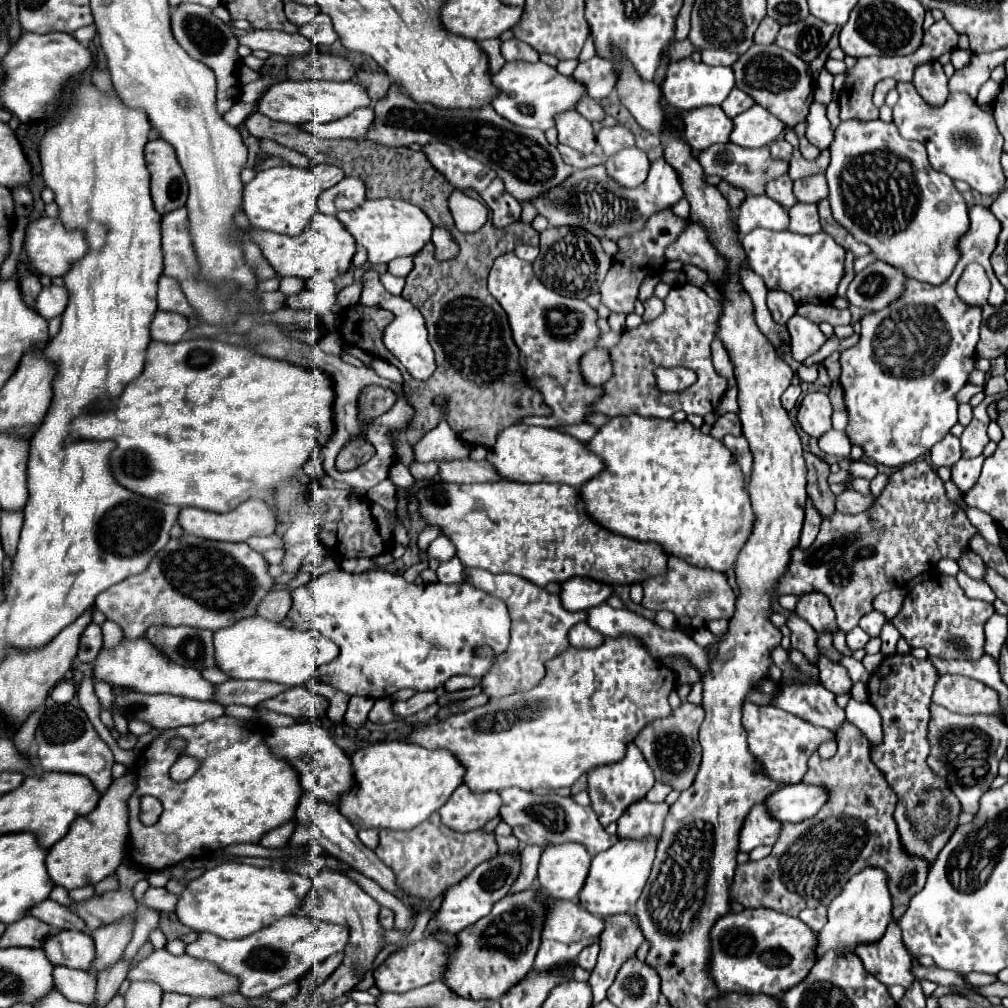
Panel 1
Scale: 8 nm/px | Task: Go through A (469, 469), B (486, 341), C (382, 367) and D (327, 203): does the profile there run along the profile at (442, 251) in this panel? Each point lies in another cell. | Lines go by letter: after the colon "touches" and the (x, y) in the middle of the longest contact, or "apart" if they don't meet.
A: apart
B: touches (446, 260)
C: apart
D: apart

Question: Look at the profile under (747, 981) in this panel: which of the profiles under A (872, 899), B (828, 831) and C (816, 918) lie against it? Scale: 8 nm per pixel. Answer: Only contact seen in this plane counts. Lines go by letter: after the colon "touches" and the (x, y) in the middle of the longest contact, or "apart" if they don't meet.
A: touches (816, 945)
B: touches (772, 909)
C: touches (807, 924)

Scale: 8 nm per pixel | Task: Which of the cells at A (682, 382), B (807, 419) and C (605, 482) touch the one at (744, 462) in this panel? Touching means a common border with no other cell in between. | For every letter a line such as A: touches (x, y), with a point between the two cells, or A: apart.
A: apart
B: apart
C: touches (735, 460)

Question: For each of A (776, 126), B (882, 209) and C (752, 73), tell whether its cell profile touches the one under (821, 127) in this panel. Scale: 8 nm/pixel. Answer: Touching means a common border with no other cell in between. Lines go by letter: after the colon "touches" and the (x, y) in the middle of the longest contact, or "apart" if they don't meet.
A: apart
B: touches (833, 138)
C: touches (808, 110)

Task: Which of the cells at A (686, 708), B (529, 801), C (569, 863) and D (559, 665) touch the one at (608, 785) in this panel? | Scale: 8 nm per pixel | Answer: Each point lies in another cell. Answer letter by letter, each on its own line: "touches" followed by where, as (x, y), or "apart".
A: touches (645, 760)
B: touches (596, 816)
C: apart
D: touches (613, 762)

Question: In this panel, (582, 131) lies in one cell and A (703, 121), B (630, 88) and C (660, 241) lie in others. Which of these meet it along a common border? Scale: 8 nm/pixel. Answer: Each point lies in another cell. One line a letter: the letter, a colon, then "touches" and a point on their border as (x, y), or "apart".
A: apart
B: apart
C: apart

